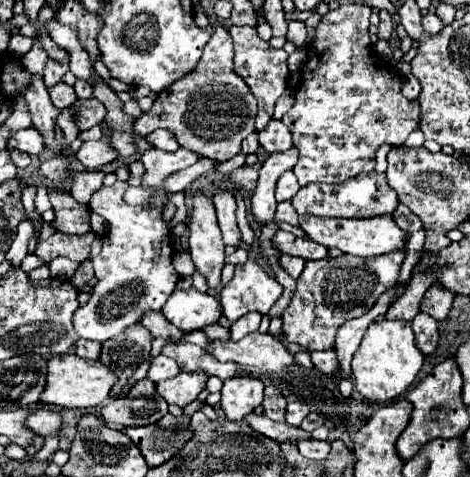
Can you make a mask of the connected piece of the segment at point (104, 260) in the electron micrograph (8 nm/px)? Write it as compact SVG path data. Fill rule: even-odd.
M115 182L109 188L97 190L89 202L91 212L107 220L107 230L103 234L103 250L97 258L91 258L97 284L93 286L89 302L79 306L73 316L73 328L85 340L105 342L139 322L147 310L161 310L179 280L171 264L175 252L169 224L161 220L163 210L127 206L123 202L125 190L127 182Z

